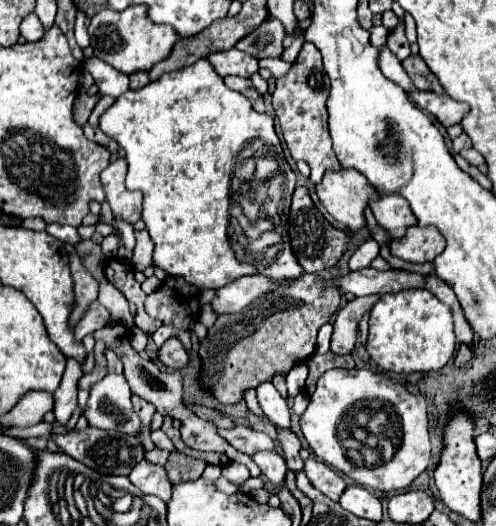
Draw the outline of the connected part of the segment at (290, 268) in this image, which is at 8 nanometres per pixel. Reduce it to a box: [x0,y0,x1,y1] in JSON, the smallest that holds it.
[262,241,304,281]

